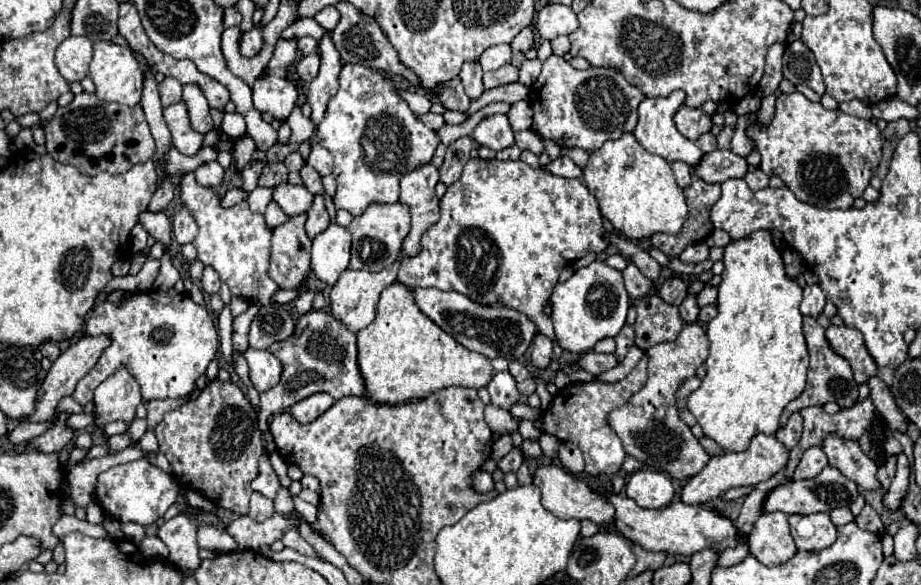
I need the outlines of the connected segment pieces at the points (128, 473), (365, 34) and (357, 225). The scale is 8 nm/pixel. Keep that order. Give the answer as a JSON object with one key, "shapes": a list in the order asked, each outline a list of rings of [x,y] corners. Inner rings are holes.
{"shapes":[[[[146,459],[110,467],[108,471],[100,473],[96,485],[96,501],[104,509],[108,509],[110,515],[118,517],[118,521],[132,521],[144,527],[164,517],[164,513],[176,503],[178,497],[180,497],[178,481],[170,473],[158,469],[156,465],[150,465]]],[[[340,1],[334,7],[340,11],[340,21],[338,21],[336,29],[332,31],[332,41],[334,41],[336,49],[340,51],[340,55],[342,55],[342,59],[346,63],[360,63],[360,65],[370,67],[370,69],[390,71],[390,73],[406,77],[412,85],[418,87],[418,77],[398,61],[396,51],[392,49],[392,45],[388,43],[388,39],[384,37],[382,29],[378,27],[378,23],[372,17],[360,13],[352,3],[346,3],[346,1]]],[[[372,203],[362,215],[354,217],[348,231],[352,233],[352,259],[350,269],[368,269],[368,271],[382,271],[384,267],[392,265],[400,253],[402,243],[410,231],[410,207],[404,203]]]]}

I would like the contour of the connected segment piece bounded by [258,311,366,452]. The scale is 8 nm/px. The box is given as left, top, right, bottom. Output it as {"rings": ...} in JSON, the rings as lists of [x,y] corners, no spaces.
{"rings":[[[310,311],[302,315],[296,323],[296,331],[292,337],[274,343],[268,347],[282,365],[282,379],[276,387],[260,393],[260,407],[258,407],[258,428],[266,437],[266,449],[272,452],[276,449],[274,439],[269,431],[268,417],[288,411],[300,399],[306,399],[314,393],[330,393],[336,401],[346,395],[366,395],[366,381],[362,379],[360,365],[358,365],[358,347],[356,347],[356,333],[350,331],[342,321],[334,319],[330,313],[324,311]]]}

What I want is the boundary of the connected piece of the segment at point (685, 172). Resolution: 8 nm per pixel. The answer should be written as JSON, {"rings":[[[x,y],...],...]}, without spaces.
{"rings":[[[674,161],[674,163],[672,163],[672,171],[674,171],[674,175],[676,175],[680,187],[686,187],[686,185],[690,183],[690,167],[688,167],[686,163]]]}

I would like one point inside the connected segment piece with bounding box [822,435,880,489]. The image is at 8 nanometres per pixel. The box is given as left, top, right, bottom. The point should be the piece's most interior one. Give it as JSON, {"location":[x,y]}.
{"location":[845,455]}

